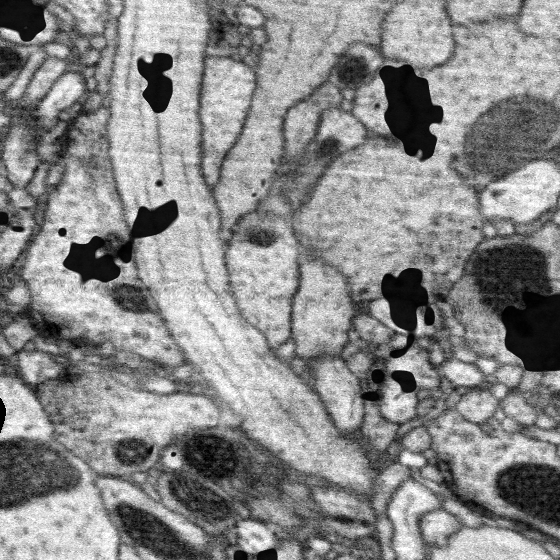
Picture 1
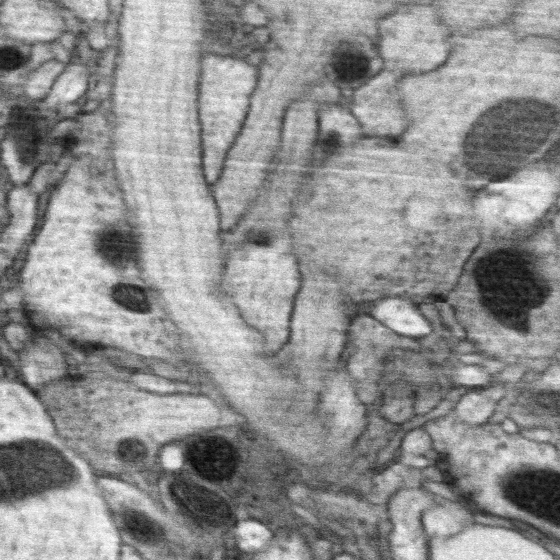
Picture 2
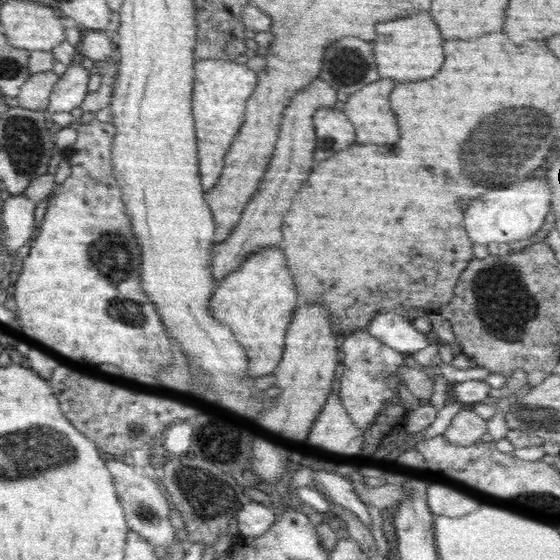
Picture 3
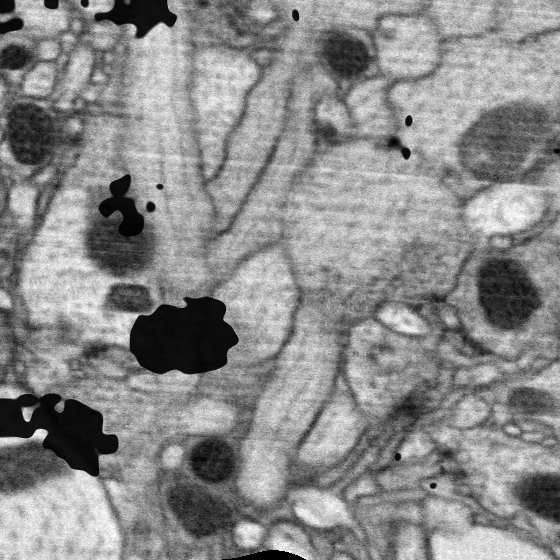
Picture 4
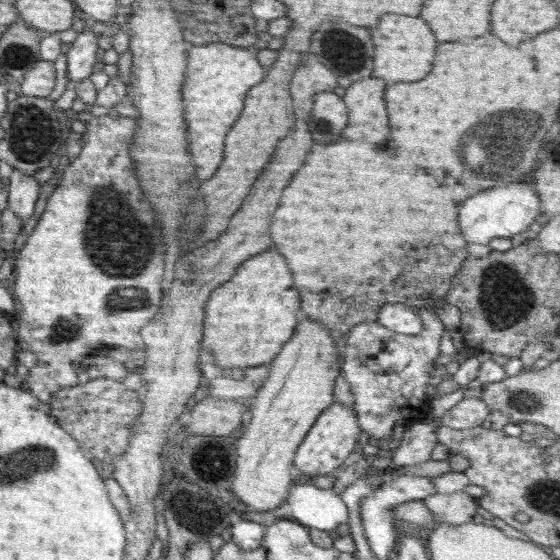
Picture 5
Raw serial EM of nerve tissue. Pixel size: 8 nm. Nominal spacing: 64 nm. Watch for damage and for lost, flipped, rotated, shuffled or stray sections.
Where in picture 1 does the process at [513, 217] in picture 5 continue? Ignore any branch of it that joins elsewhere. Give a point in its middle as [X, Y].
[523, 196]

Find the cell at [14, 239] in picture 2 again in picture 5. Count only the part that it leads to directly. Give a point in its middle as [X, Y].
[24, 190]

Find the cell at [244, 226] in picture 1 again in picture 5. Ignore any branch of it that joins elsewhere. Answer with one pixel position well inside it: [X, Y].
[247, 321]

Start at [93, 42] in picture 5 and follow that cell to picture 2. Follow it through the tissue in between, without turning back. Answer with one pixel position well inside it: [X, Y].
[68, 89]

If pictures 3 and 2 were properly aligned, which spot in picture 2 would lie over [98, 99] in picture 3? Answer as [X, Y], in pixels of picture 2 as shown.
[101, 89]

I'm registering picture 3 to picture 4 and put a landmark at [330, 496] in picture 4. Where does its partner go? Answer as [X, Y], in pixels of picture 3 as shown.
[336, 478]

